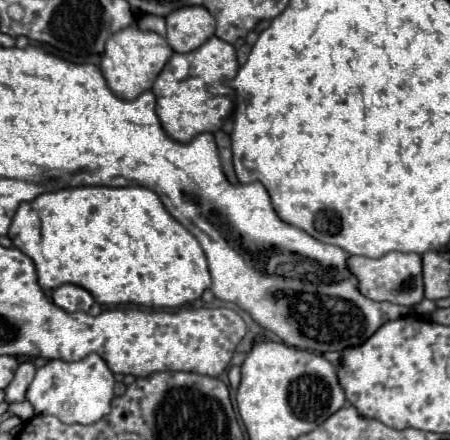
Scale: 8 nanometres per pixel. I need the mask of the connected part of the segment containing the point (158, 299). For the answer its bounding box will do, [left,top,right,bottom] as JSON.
[9,186,211,308]

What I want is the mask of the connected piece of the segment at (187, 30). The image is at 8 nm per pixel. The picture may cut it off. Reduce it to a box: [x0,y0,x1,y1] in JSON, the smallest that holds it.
[167,6,215,52]

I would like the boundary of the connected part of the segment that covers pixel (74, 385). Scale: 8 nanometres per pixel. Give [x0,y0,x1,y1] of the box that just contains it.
[27,354,113,424]

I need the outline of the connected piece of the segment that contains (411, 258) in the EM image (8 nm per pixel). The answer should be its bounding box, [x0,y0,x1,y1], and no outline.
[349,252,423,312]

